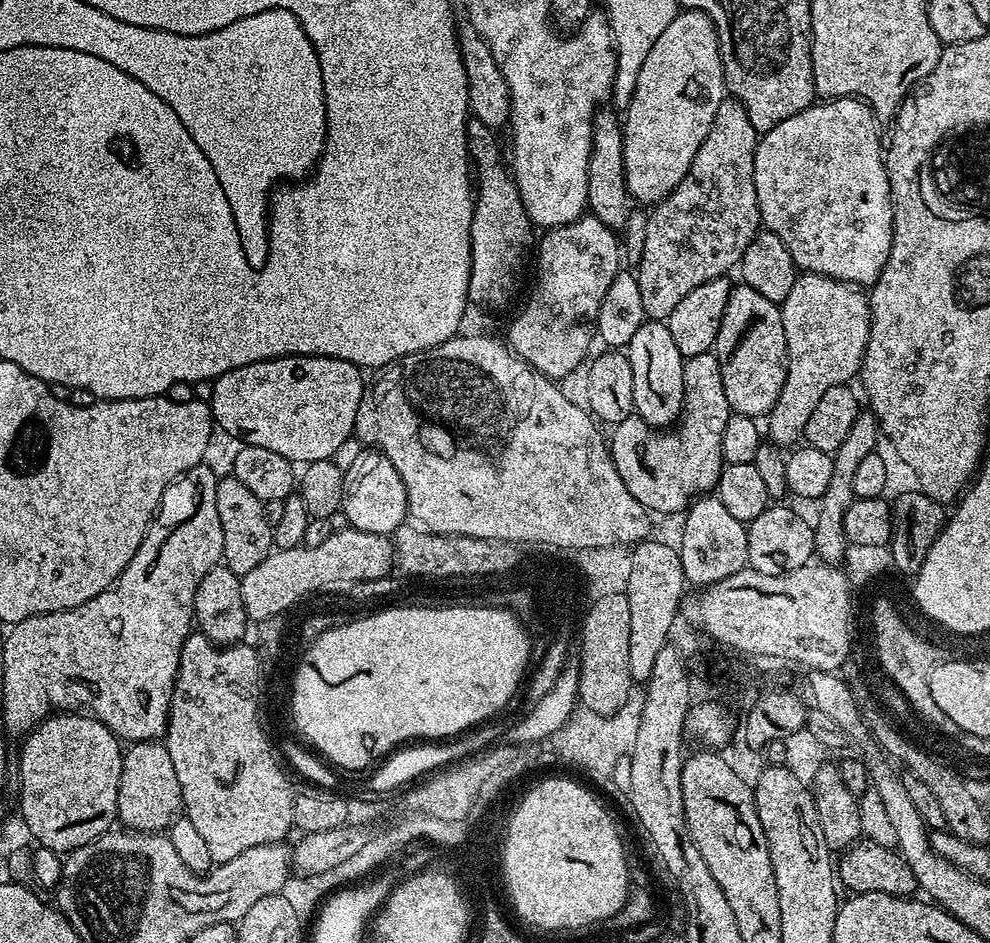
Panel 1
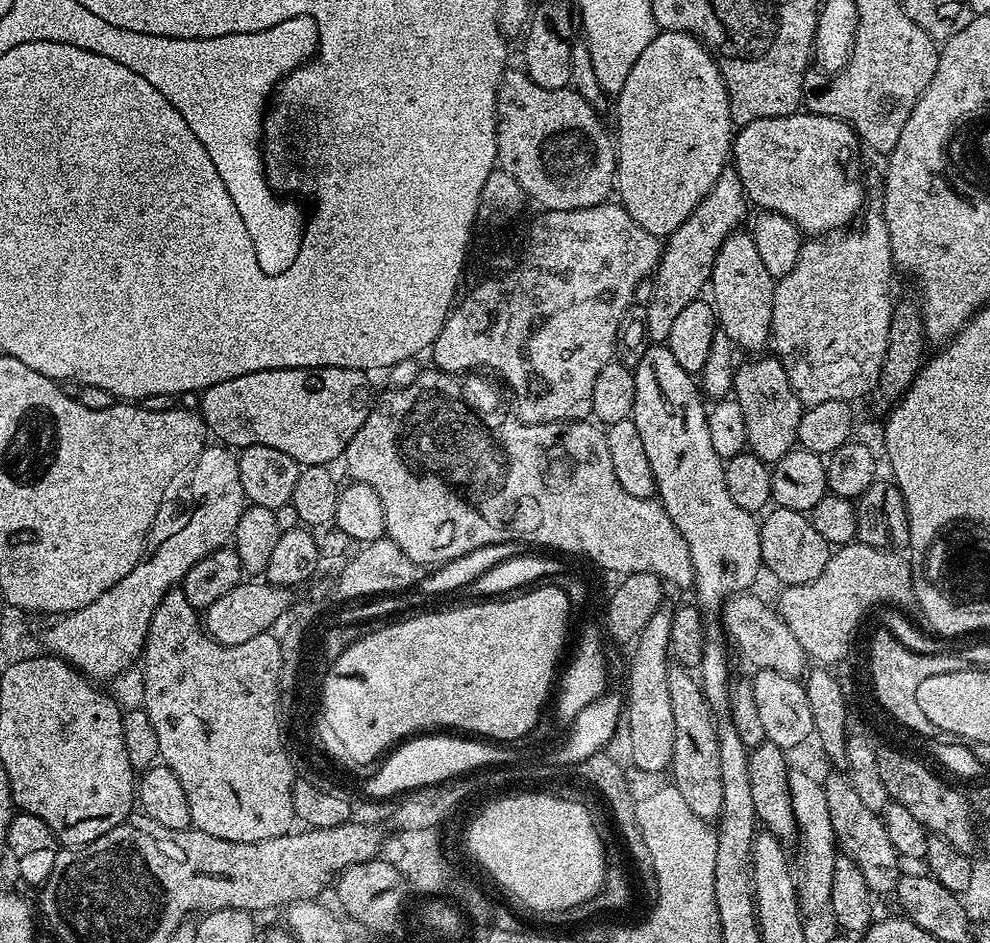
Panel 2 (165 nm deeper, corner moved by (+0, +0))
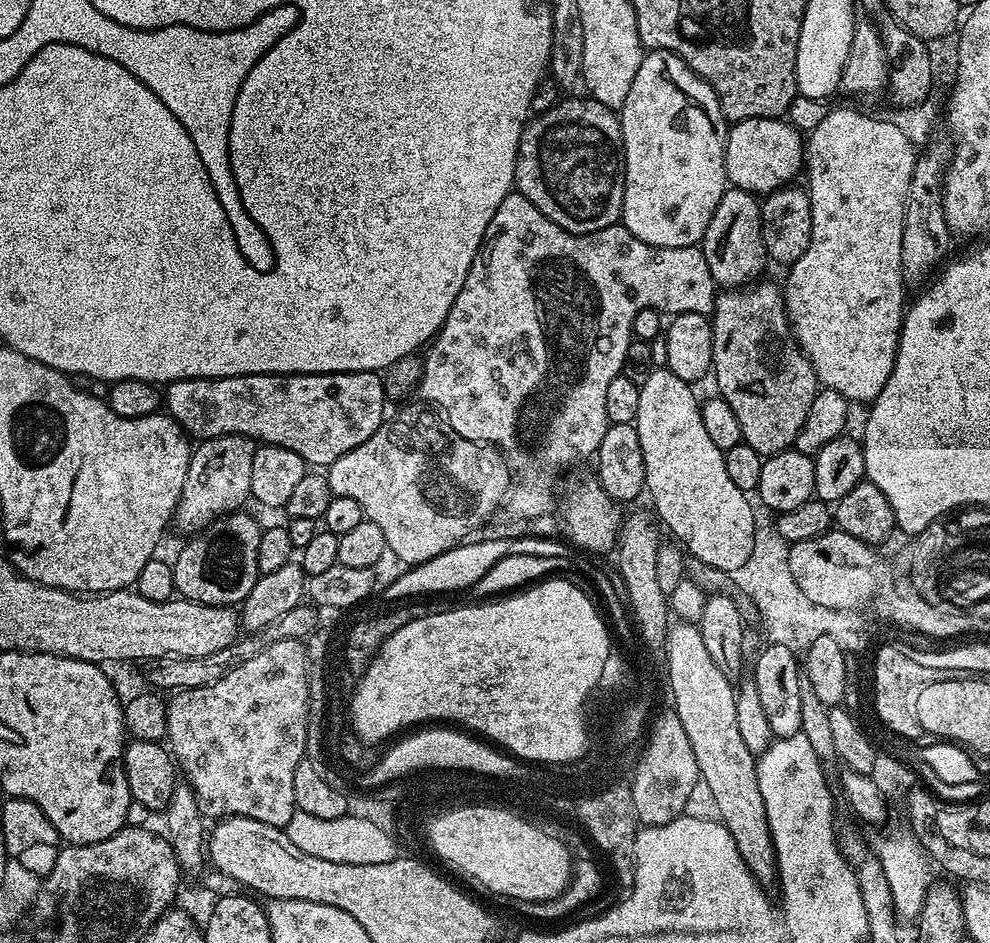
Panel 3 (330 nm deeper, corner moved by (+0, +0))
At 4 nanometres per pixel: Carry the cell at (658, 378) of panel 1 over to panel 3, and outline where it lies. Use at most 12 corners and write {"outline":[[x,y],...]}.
{"outline":[[653,368],[634,423],[644,487],[691,559],[750,558],[753,501],[689,381]]}

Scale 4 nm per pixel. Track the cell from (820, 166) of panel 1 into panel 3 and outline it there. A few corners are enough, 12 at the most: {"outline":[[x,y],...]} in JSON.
{"outline":[[787,119],[729,127],[727,183],[753,194],[791,185],[806,144]]}

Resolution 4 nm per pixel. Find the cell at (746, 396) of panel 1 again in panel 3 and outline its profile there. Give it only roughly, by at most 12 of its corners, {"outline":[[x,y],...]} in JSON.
{"outline":[[725,187],[702,241],[713,281],[731,290],[766,265],[761,201]]}

